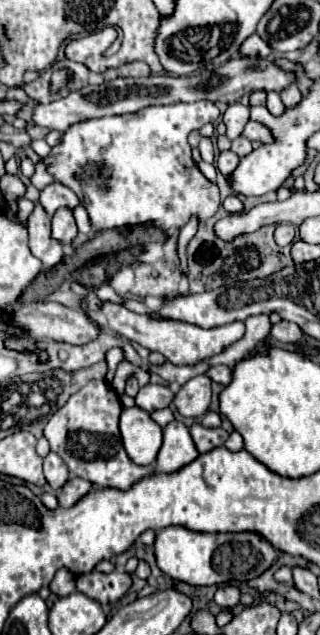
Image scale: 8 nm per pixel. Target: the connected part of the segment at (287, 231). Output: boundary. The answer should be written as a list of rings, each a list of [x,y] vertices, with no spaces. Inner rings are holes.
[[[278,225],[276,231],[274,231],[274,239],[276,239],[276,243],[278,243],[280,247],[290,245],[292,239],[294,239],[294,235],[296,235],[294,225]]]

